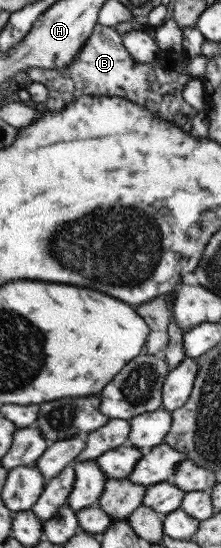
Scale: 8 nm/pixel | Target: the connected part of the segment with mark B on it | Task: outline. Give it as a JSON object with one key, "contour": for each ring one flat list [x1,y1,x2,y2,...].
{"contour":[[97,23,69,65,51,70,29,67,25,77,26,83,37,82,45,86,48,96,43,103,50,112,58,112,81,96,120,97,146,109,159,120,183,126,197,114,181,97,186,82,194,79,193,76,185,76,189,62,191,59,184,50,169,48,159,49,150,63,139,64,127,54,121,35,114,27]]}

